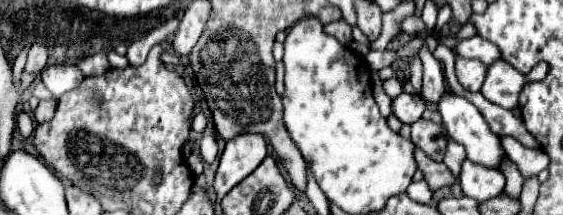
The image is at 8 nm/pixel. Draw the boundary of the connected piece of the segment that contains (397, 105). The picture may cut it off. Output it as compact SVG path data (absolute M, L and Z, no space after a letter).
M403 92L393 100L393 114L403 122L403 124L413 124L417 122L423 112L427 110L427 104L421 96L417 94L407 94Z

